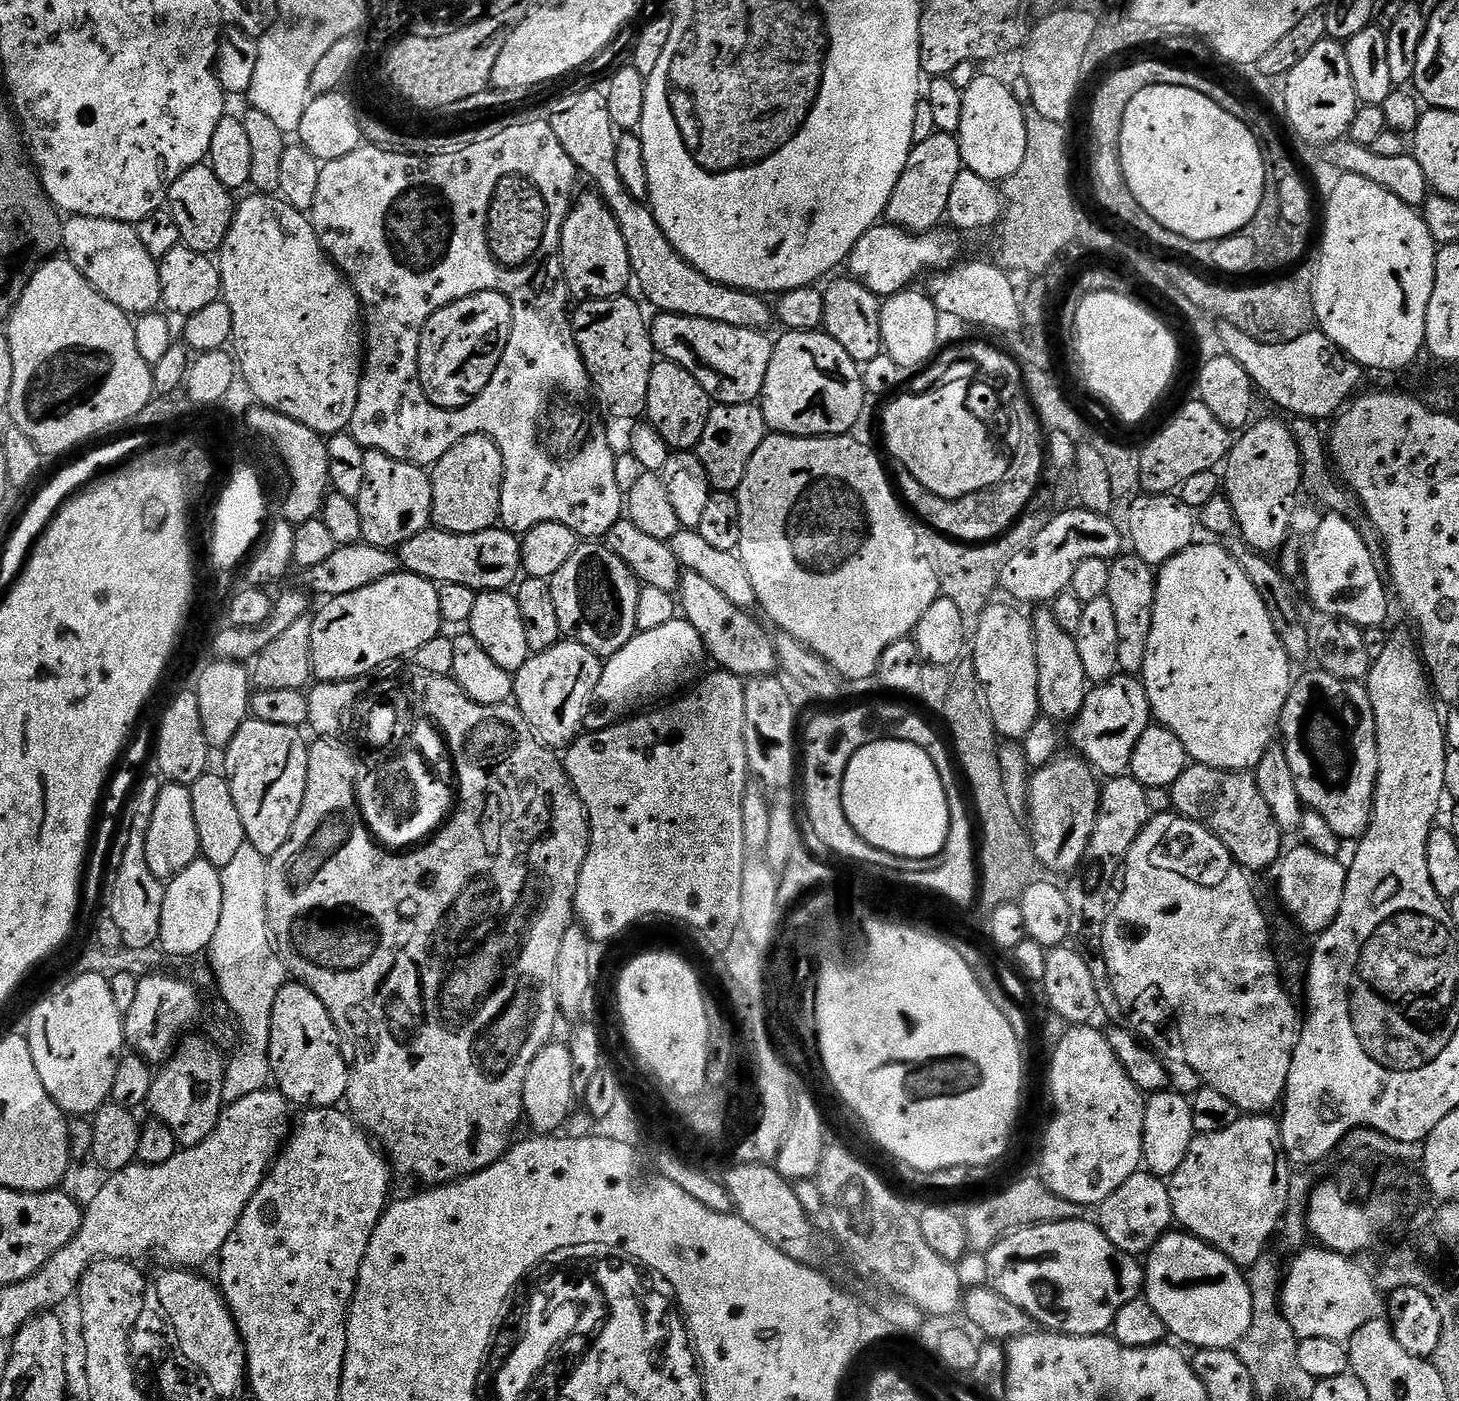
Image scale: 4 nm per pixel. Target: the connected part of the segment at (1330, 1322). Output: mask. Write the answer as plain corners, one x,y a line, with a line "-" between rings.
1308,1246
1293,1256
1296,1257
1292,1265
1282,1276
1280,1311
1300,1340
1330,1338
1346,1342
1362,1330
1366,1322
1385,1315
1385,1297
1376,1289
1373,1273
1369,1269
1367,1272
1359,1259
1331,1252
1323,1246

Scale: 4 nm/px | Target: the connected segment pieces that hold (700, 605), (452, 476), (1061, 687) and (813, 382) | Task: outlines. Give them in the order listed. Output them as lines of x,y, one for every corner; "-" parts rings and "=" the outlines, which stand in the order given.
684,572
680,578
678,608
683,619
698,630
705,653
717,660
719,667
741,678
771,677
777,671
776,650
768,632
756,620
751,620
743,608
734,606
721,592
702,578
702,574
=
467,436
431,469
432,524
444,532
478,534
500,518
504,463
496,443
488,436
=
1051,607
1039,609
1037,616
1031,617
1032,635
1036,637
1036,657
1038,658
1038,702
1040,711
1053,722
1071,722
1082,710
1084,700
1088,697
1090,681
1082,670
1078,659
1076,637
1056,621
1057,613
=
823,330
815,332
789,332
773,343
770,367
766,369
766,382
758,397
758,406
773,433
785,436
842,436
851,433
852,427
864,412
866,393
862,382
861,365
846,354
846,350

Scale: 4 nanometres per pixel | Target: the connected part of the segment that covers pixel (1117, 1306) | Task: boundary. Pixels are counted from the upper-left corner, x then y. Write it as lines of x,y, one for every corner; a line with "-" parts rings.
1082,1220
1030,1225
1028,1228
1019,1228
1016,1231
1011,1231
1008,1235
1001,1237
986,1252
983,1259
985,1259
984,1272
988,1275
988,1280
986,1280
987,1287
993,1288
998,1294
1002,1294
1002,1298
1008,1299
1009,1302
1014,1302
1014,1306
1019,1306
1041,1329
1050,1332
1061,1332
1063,1336
1105,1335
1111,1329
1114,1318
1118,1318
1118,1310
1122,1310
1122,1306
1126,1306
1126,1302
1137,1300
1144,1290
1144,1268
1142,1267
1141,1261
1135,1256
1128,1256
1122,1250
1118,1250
1118,1246
1114,1246
1114,1242
1110,1242
1110,1238
1106,1238
1106,1234
1102,1231
1099,1224
1091,1224

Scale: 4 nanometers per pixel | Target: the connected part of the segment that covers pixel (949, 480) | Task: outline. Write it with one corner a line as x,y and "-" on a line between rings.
954,378
930,392
897,395
884,412
884,440
895,463
910,470
926,490
951,500
993,488
1010,463
1005,449
993,446
984,428
964,412
965,394
962,379

